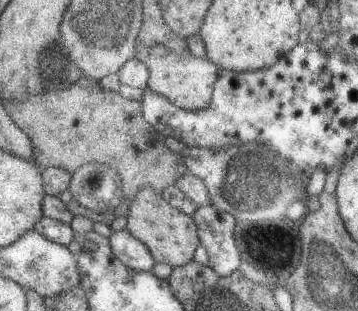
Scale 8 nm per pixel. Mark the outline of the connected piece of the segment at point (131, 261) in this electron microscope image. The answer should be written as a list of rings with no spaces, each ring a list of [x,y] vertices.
[[[129,229],[113,232],[110,245],[115,256],[128,267],[136,271],[151,271],[158,262],[144,242],[135,238]]]

